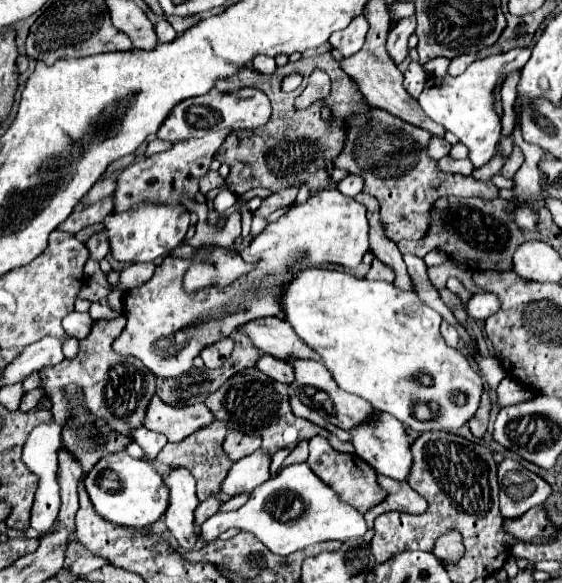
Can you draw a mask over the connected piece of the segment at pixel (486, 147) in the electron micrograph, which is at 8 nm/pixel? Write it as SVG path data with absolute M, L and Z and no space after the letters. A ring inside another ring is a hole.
M515 47L501 55L477 59L459 77L451 77L451 75L429 77L423 93L419 95L419 103L421 103L423 111L433 121L443 125L447 131L457 135L461 139L461 143L469 149L469 159L475 165L475 169L489 163L489 159L495 153L497 141L501 137L501 117L493 111L493 99L495 99L493 89L511 71L523 69L525 63L529 61L529 57L531 57L529 47Z

